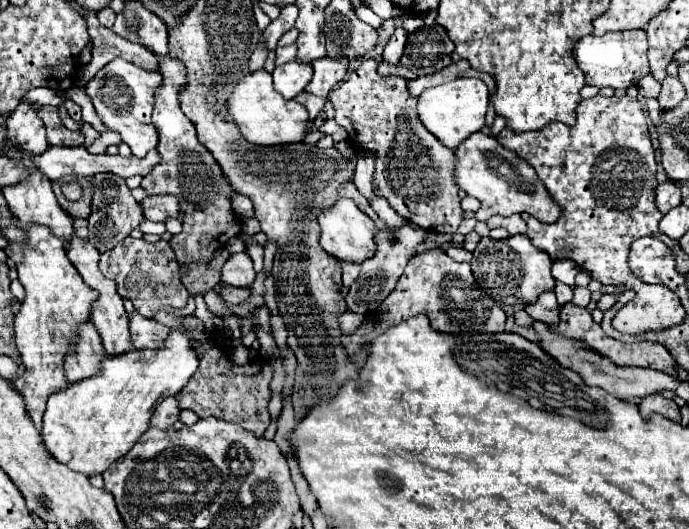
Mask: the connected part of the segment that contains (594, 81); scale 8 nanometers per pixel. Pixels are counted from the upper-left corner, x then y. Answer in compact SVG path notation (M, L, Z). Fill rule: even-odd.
M623 30L623 32L609 32L603 36L583 36L575 44L575 60L585 74L589 86L611 86L611 88L631 88L649 74L649 60L647 60L647 34L645 30Z

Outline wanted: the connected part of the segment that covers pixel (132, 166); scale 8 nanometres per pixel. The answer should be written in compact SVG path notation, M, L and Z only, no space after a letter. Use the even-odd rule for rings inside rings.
M49 146L41 156L35 156L35 166L49 178L49 180L59 180L67 174L73 174L73 176L91 176L91 174L97 174L97 172L113 172L121 178L129 178L129 176L147 176L159 162L161 162L161 156L157 150L151 150L145 158L135 158L135 156L129 156L129 158L123 158L123 156L109 156L109 154L91 154L87 152L87 148L79 146L79 148L59 148L59 146Z

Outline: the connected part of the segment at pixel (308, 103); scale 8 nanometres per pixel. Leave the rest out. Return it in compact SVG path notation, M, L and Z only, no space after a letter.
M303 90L295 100L307 108L311 120L313 120L313 118L321 112L321 108L323 108L323 100L317 98L317 96L313 96L313 94L309 94L309 92L305 92L305 90Z

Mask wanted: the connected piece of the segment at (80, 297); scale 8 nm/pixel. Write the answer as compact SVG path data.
M27 224L23 234L25 240L7 240L5 248L5 254L15 262L19 282L25 288L25 300L21 302L21 310L15 314L15 344L21 354L25 374L19 376L13 386L21 390L33 424L41 428L41 418L49 394L61 390L67 384L63 356L69 352L73 330L79 322L89 320L91 302L97 300L97 292L83 282L81 274L77 274L77 268L65 256L63 242L53 232L45 230L41 224Z

